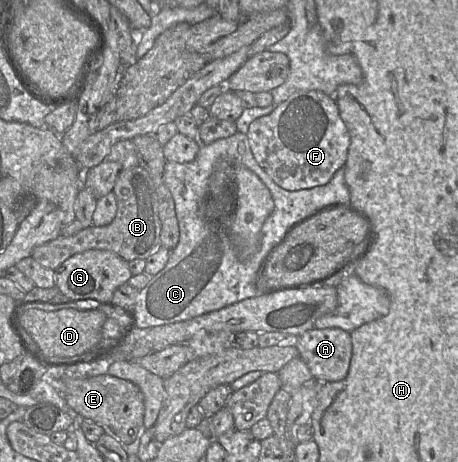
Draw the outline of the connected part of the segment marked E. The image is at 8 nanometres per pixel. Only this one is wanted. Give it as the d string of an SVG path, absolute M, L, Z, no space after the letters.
M108 373L93 377L55 377L57 390L80 420L106 424L125 446L135 446L144 428L144 398L140 388L131 381Z

